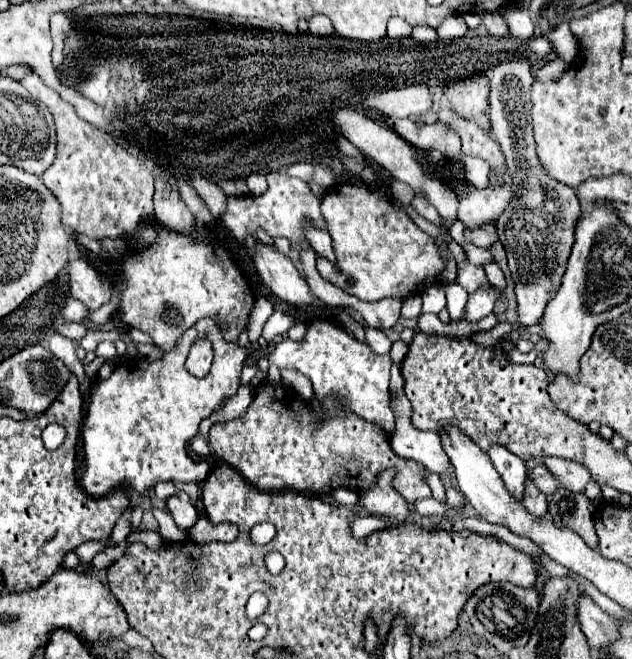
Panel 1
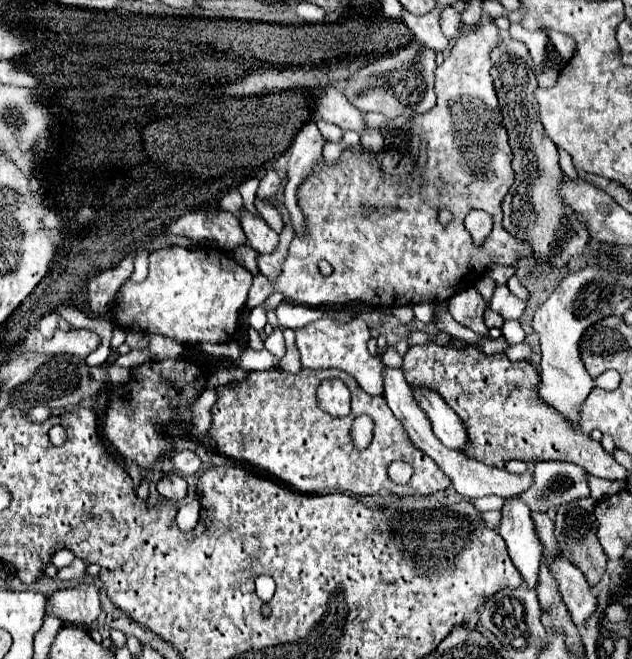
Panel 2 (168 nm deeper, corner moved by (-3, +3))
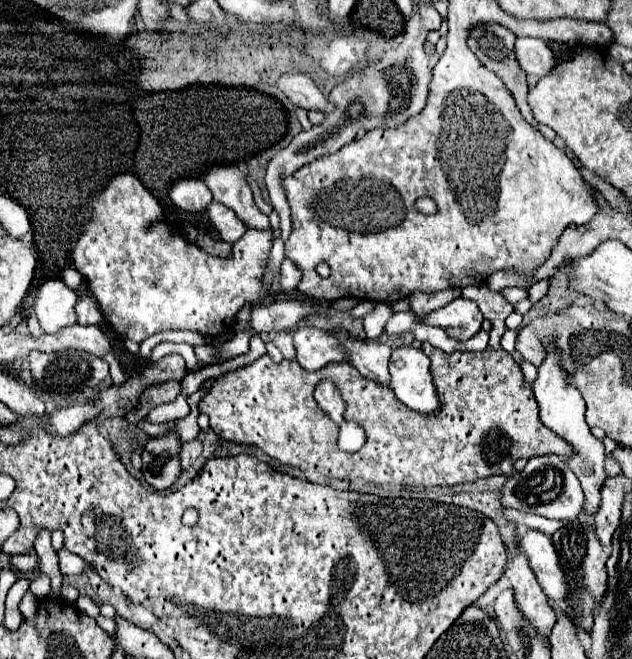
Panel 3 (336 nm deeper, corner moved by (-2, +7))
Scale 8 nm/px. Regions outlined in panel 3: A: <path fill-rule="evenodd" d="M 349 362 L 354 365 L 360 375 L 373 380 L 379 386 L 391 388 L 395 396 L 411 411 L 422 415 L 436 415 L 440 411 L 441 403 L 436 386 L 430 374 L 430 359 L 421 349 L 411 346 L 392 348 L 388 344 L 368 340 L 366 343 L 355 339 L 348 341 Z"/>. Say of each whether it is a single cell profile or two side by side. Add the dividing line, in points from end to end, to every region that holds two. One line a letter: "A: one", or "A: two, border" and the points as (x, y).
A: two, border (393, 348), (388, 364), (389, 387)

